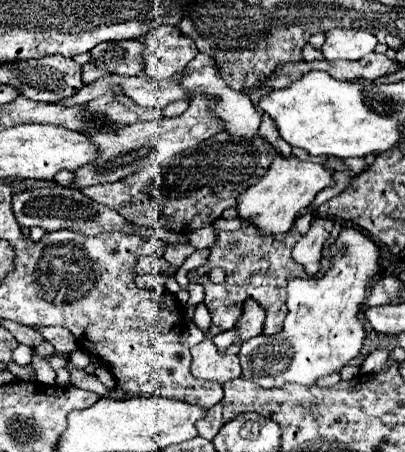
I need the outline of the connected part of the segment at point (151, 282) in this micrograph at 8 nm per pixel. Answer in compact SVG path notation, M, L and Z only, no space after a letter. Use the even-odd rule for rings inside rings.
M160 274L138 275L135 284L139 288L146 288L147 290L156 290L158 292L165 290L165 279Z

